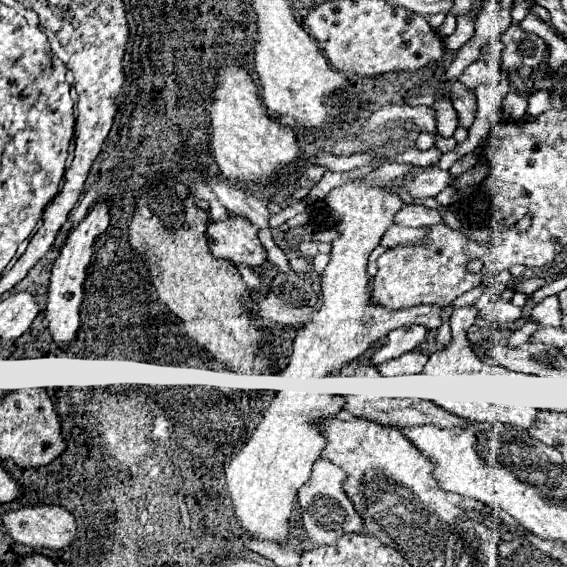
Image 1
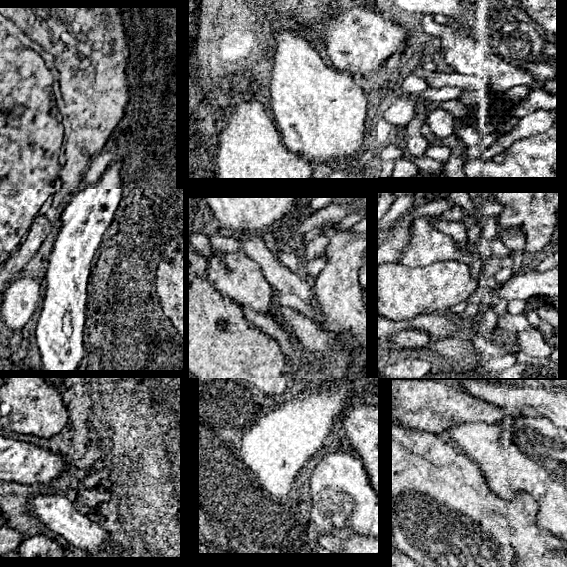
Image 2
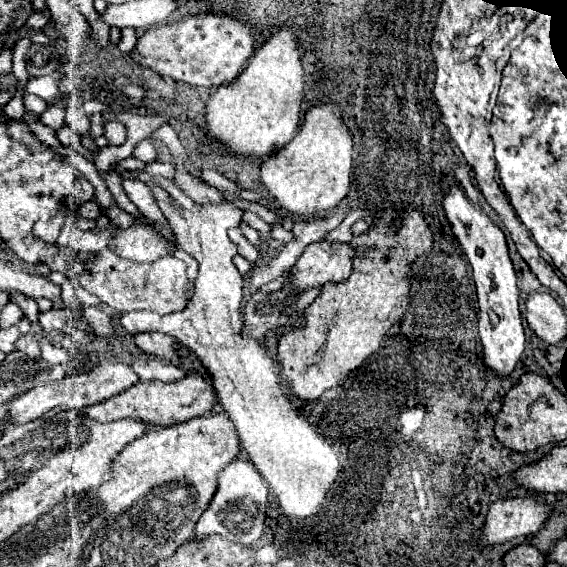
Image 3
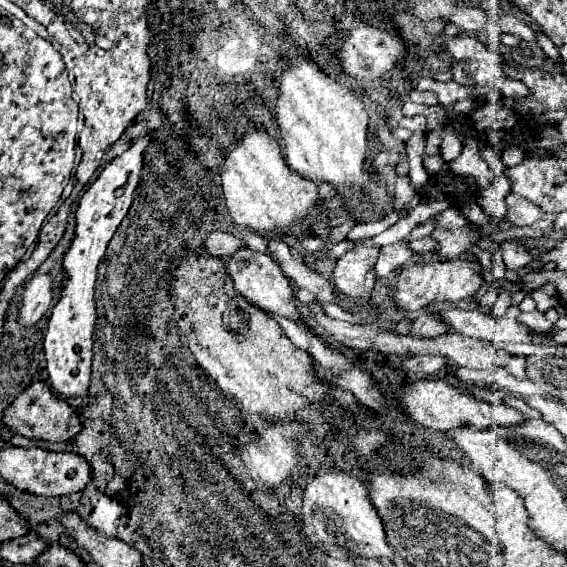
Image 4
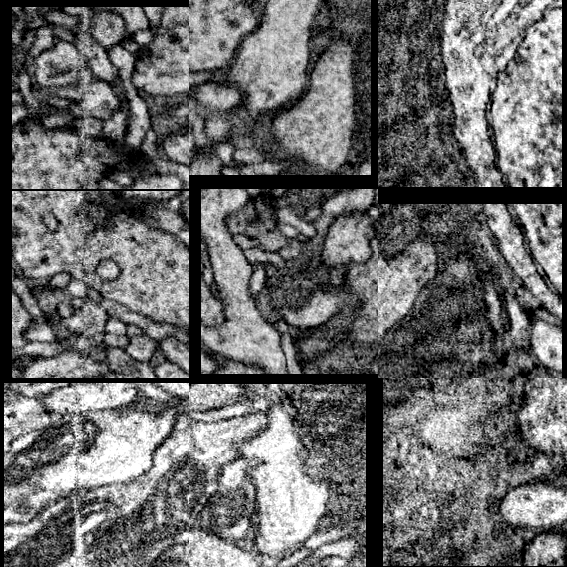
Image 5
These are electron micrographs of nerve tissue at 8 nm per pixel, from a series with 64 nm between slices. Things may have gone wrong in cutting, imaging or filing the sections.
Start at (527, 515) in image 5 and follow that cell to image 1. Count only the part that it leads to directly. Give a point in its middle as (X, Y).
(50, 527)

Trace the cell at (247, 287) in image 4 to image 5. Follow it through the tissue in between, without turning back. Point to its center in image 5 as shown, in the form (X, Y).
(347, 239)

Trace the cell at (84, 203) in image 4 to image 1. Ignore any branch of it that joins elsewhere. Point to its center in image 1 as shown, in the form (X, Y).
(70, 272)

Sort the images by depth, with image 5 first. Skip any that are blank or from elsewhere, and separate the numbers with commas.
5, 1, 3, 2, 4

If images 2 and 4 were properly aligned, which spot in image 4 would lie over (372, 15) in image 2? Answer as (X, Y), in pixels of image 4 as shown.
(372, 26)

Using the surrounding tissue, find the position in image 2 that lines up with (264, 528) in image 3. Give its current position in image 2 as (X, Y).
(311, 514)

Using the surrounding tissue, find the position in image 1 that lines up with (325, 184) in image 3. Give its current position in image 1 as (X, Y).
(241, 166)

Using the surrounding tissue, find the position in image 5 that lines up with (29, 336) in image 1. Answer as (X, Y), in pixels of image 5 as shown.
(531, 361)

